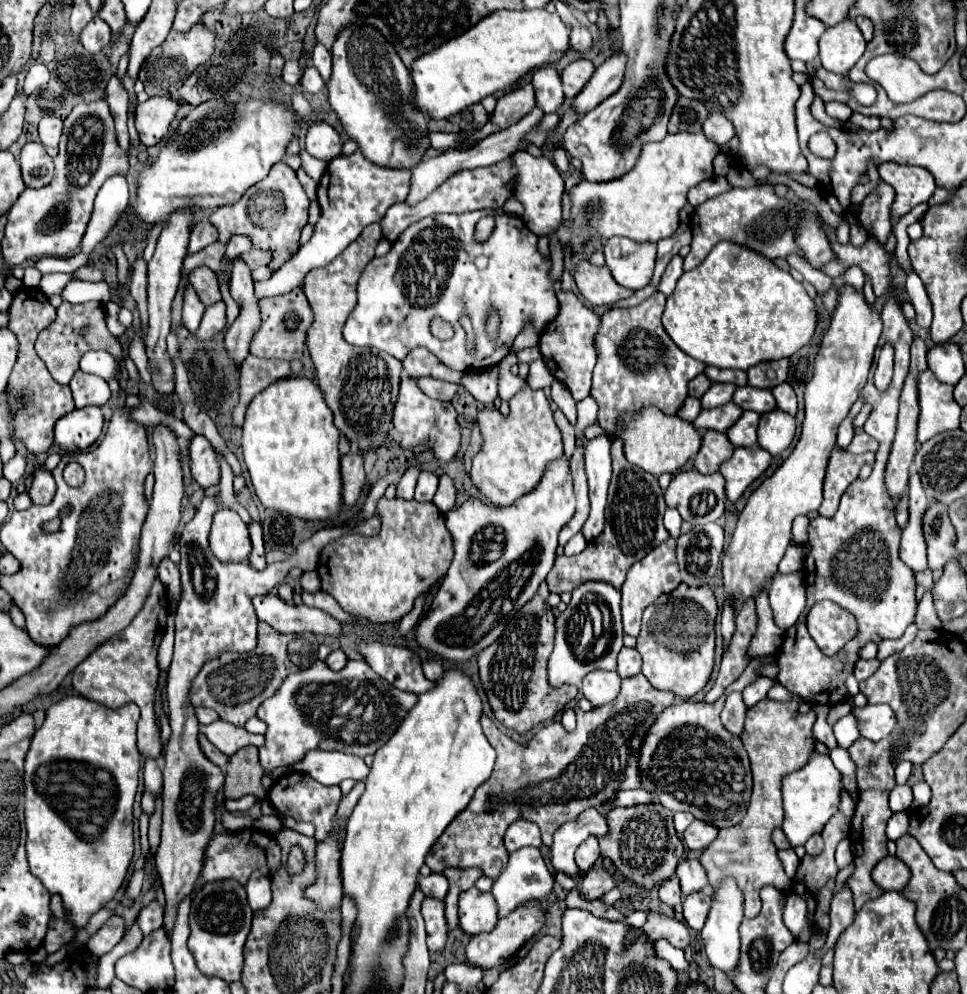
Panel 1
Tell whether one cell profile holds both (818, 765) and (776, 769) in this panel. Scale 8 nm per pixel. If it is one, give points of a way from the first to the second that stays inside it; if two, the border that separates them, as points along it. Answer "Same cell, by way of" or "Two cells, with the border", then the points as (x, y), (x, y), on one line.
Two cells, with the border (781, 827), (781, 822), (784, 821), (782, 779), (788, 773), (794, 773), (794, 771), (805, 767), (815, 751)

